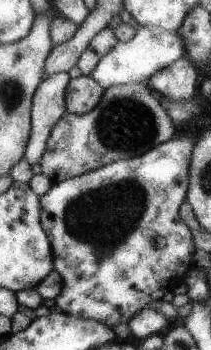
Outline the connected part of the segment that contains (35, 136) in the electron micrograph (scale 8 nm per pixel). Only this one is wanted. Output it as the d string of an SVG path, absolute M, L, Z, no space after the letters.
M56 72L40 80L31 99L30 135L24 146L23 157L32 165L39 163L52 126L65 114L65 87L71 80L66 72Z

